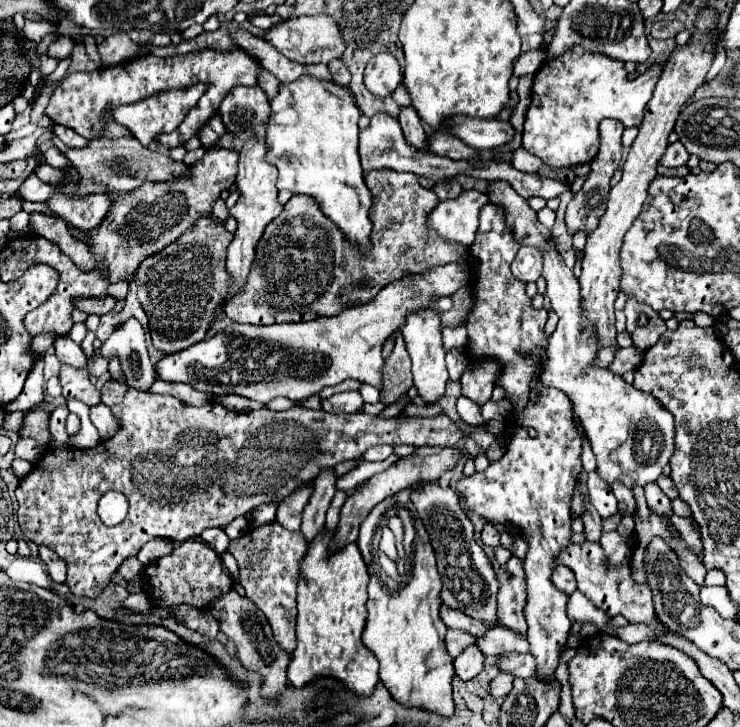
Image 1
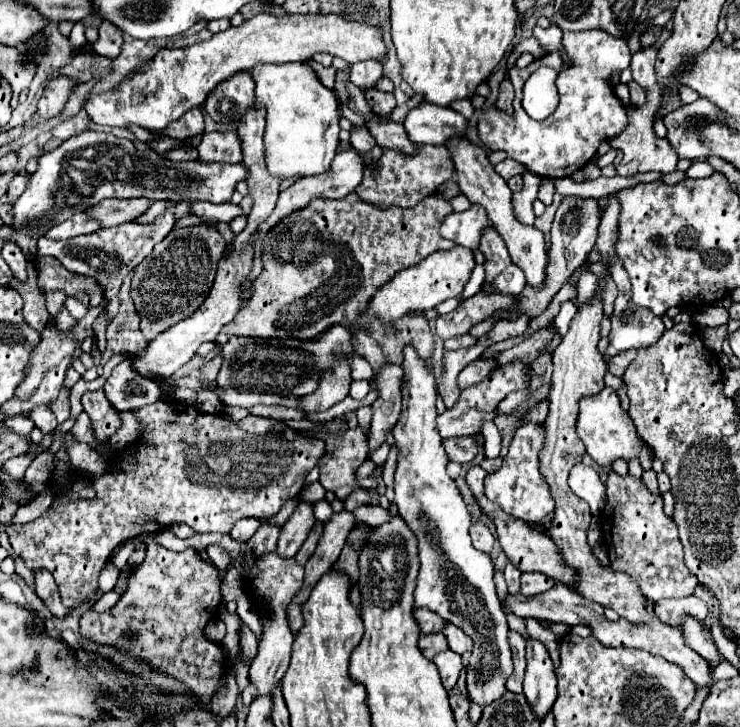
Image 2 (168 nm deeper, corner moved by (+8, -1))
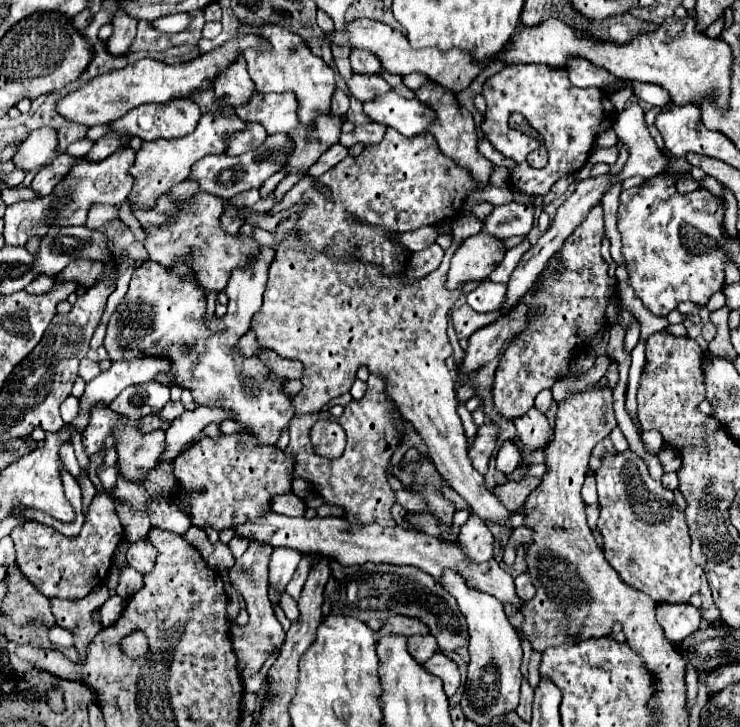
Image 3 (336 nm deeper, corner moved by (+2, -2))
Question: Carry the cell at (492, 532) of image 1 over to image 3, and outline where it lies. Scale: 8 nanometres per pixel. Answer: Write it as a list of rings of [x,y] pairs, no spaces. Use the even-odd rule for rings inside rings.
[[[470,516],[464,526],[460,528],[458,542],[462,542],[462,550],[466,556],[470,556],[472,562],[486,562],[492,558],[494,550],[494,538],[488,530],[486,522],[482,522],[478,516]]]

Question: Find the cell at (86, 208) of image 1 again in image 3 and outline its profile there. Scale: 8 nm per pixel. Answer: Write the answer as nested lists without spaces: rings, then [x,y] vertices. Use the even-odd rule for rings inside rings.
[[[196,192],[188,202],[172,202],[170,196],[158,198],[156,208],[152,210],[134,210],[142,227],[146,227],[144,246],[150,260],[164,264],[166,268],[186,262],[196,274],[200,286],[208,292],[222,292],[226,282],[236,268],[246,268],[252,260],[260,256],[262,246],[254,240],[252,234],[234,234],[228,236],[220,226],[222,206],[226,202],[210,192]],[[174,216],[174,218],[172,218]],[[178,216],[178,218],[176,218]]]

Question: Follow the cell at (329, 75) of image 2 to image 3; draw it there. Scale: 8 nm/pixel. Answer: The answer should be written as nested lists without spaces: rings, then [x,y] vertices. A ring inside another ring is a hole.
[[[336,88],[334,96],[332,96],[332,108],[330,108],[330,112],[332,112],[334,116],[342,116],[342,118],[344,118],[344,114],[348,112],[348,96],[346,96],[344,90]]]

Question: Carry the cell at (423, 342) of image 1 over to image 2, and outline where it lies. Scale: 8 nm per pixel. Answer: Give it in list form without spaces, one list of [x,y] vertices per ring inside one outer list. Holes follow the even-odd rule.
[[[410,343],[404,345],[402,353],[404,401],[400,419],[392,429],[400,451],[394,475],[394,503],[398,505],[400,517],[418,537],[420,571],[414,589],[414,605],[432,609],[436,615],[460,627],[474,639],[474,649],[468,663],[468,695],[470,701],[484,707],[504,695],[504,683],[514,671],[512,653],[506,645],[506,615],[496,595],[492,559],[488,553],[480,553],[472,547],[468,533],[472,525],[470,513],[454,481],[446,473],[448,457],[436,431],[438,387],[434,369],[428,361],[420,359]]]

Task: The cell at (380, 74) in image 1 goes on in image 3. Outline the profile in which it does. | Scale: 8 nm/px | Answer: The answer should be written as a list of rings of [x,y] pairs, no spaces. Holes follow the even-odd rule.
[[[352,50],[350,52],[350,64],[356,74],[378,74],[380,72],[380,62],[370,50]]]

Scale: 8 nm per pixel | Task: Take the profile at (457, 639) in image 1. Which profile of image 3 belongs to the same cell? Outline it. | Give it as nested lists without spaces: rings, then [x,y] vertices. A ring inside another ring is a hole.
[[[430,634],[428,636],[410,636],[408,650],[416,658],[416,662],[426,662],[438,650],[438,644],[436,644],[434,636],[430,636]]]

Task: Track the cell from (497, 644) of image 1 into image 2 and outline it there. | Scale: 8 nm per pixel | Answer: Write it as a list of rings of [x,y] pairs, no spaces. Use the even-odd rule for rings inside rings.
[[[446,625],[446,629],[444,629],[444,635],[446,635],[446,639],[448,639],[448,645],[450,645],[450,649],[454,651],[454,653],[458,653],[458,655],[464,655],[464,653],[468,653],[468,651],[472,651],[472,645],[474,645],[474,641],[462,631],[462,629],[458,629],[456,625]]]

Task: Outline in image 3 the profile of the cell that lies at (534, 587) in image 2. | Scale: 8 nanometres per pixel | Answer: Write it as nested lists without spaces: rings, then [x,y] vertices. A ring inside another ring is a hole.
[[[520,574],[520,576],[514,580],[514,584],[516,584],[516,594],[518,594],[518,598],[522,598],[522,604],[534,598],[536,590],[534,590],[528,574]]]

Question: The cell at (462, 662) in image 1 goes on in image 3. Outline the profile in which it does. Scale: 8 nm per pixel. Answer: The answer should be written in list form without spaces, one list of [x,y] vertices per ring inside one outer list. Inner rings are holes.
[[[436,652],[430,660],[426,660],[426,664],[422,664],[424,670],[428,670],[430,674],[434,674],[436,678],[442,680],[444,684],[444,694],[450,698],[456,690],[458,690],[458,684],[460,684],[460,672],[458,672],[458,666],[444,654]]]

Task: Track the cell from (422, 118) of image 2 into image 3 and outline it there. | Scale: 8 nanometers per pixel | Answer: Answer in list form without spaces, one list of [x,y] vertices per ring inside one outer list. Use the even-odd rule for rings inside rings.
[[[394,90],[386,92],[386,94],[378,94],[374,96],[374,100],[370,102],[364,102],[362,104],[364,108],[364,114],[372,120],[372,122],[380,122],[384,126],[390,126],[390,128],[396,128],[400,134],[404,136],[416,136],[416,134],[422,134],[428,130],[428,124],[434,120],[434,112],[424,106],[422,102],[418,102],[416,98],[402,98],[398,96]]]

